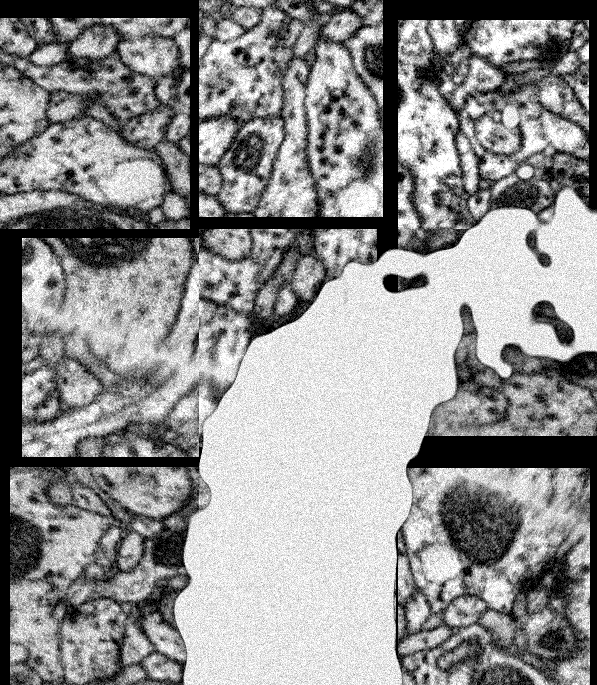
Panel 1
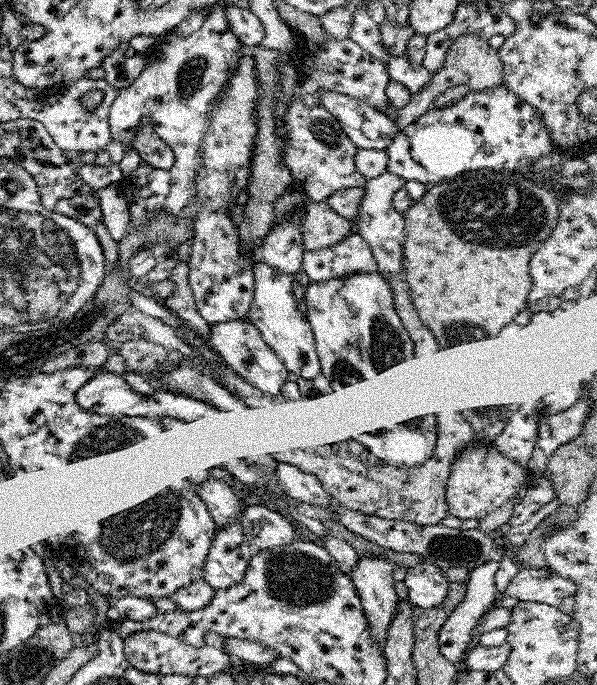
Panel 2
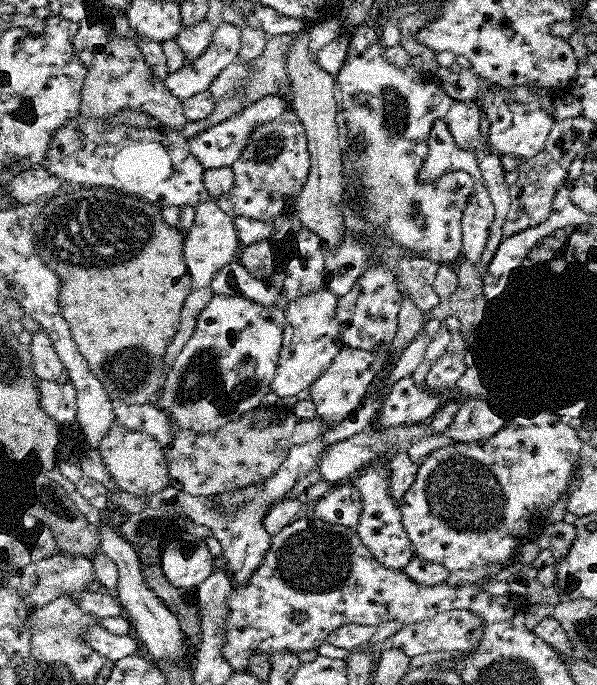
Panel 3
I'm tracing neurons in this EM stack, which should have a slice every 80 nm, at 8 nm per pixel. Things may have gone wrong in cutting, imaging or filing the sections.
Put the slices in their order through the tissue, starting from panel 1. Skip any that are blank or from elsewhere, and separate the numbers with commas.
1, 2, 3

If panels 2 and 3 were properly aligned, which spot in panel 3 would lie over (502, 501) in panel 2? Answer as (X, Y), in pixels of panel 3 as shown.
(109, 478)

